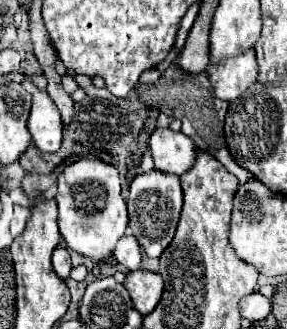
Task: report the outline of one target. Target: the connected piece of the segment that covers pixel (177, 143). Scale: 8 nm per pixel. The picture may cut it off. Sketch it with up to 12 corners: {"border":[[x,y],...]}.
{"border":[[167,129],[149,139],[155,169],[183,175],[193,167],[195,143]]}

